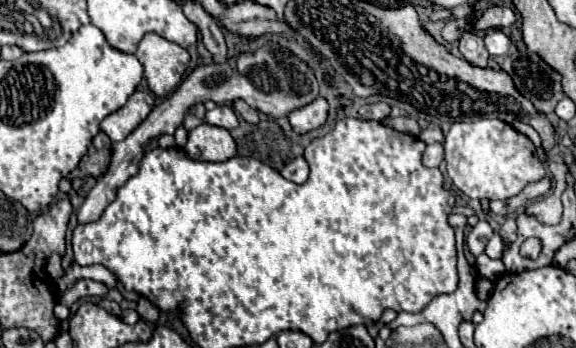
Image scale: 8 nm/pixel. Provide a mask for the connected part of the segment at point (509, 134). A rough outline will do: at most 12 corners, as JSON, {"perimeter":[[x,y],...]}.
{"perimeter":[[503,120],[455,122],[449,178],[475,200],[507,200],[547,174]]}

